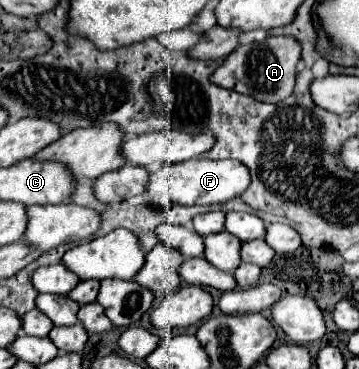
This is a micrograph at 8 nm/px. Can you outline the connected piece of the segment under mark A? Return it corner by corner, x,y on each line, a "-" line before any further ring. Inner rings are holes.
271,36
265,42
251,42
237,46
225,60
223,64
211,74
211,82
235,90
239,94
251,96
259,102
271,102
277,104
291,96
293,86
295,86
295,66
301,58
301,46
295,38
291,36

